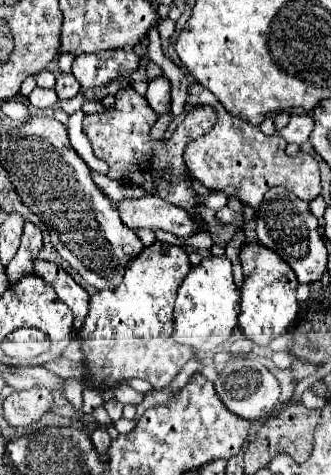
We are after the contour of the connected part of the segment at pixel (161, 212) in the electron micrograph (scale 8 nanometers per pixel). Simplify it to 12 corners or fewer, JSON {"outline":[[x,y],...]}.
{"outline":[[159,196],[115,204],[129,228],[177,238],[207,232],[203,220]]}

